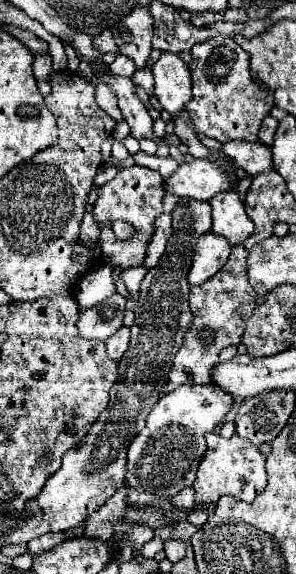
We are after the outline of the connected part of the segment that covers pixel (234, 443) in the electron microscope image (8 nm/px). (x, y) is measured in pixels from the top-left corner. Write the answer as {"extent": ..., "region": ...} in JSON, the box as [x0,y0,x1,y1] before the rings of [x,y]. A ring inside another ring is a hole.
{"extent":[193,432,267,504],"region":[[[217,432],[205,434],[207,440],[207,452],[199,464],[197,470],[197,480],[193,484],[195,488],[195,502],[197,504],[207,504],[207,502],[217,502],[221,496],[233,496],[241,502],[253,502],[261,490],[265,490],[267,474],[265,474],[265,456],[261,454],[259,446],[251,444],[249,440],[241,436],[231,436],[223,438]]]}

